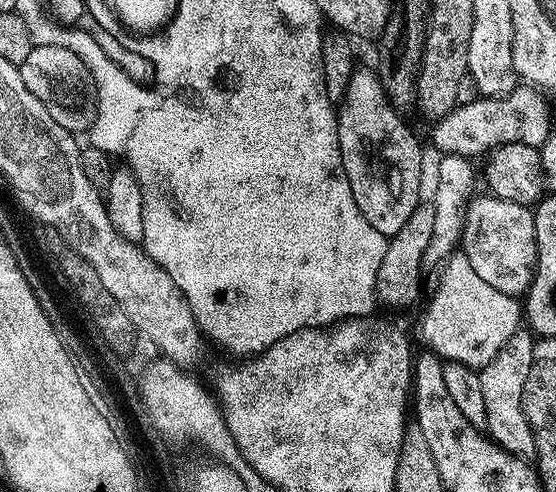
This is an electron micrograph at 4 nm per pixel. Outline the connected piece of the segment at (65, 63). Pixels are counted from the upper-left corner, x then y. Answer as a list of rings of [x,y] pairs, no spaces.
[[[60,45],[34,46],[19,70],[25,87],[45,104],[56,124],[73,134],[89,127],[93,121],[94,107],[90,74],[74,52]]]

